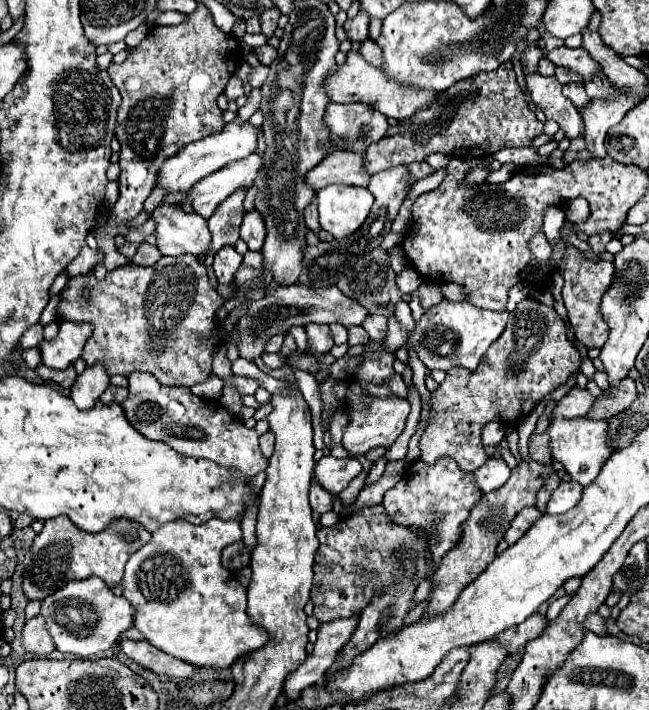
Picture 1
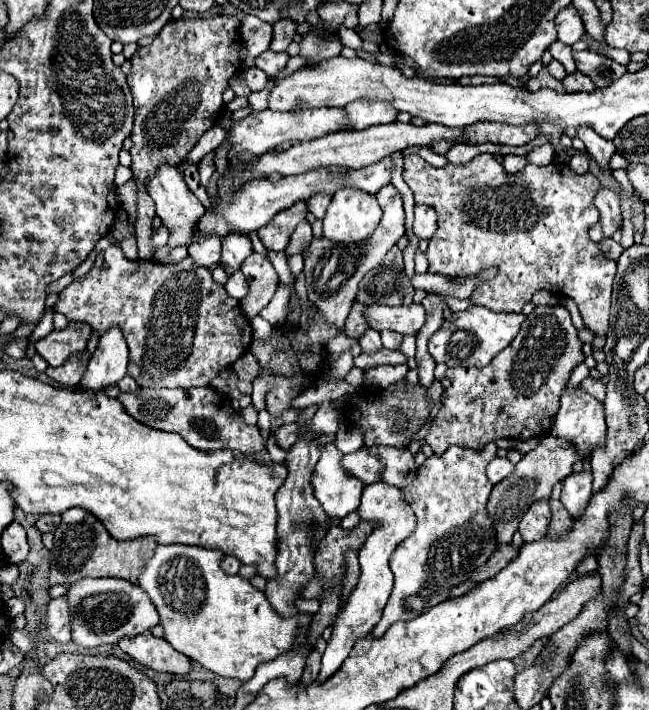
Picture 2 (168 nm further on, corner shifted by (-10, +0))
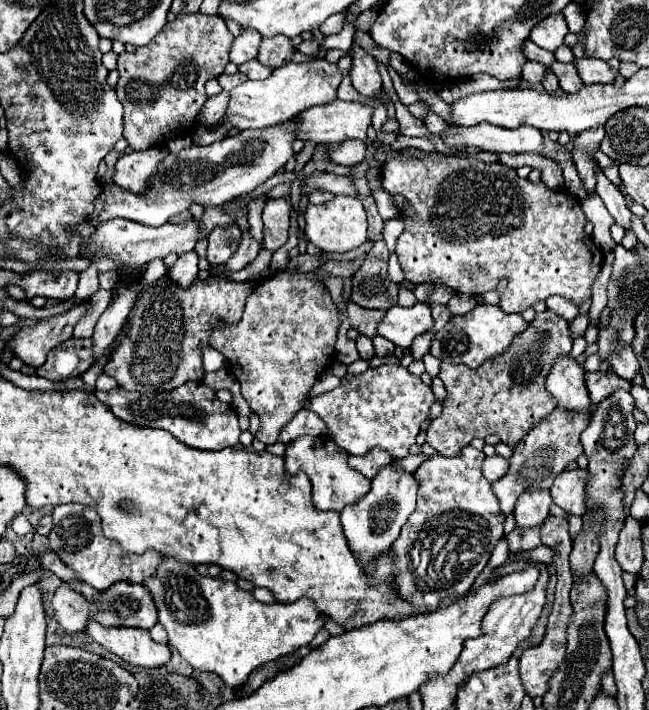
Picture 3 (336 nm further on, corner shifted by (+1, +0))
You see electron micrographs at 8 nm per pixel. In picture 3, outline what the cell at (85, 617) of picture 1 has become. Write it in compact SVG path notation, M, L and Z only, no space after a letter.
M117 583L113 589L101 593L99 601L93 601L93 621L99 621L105 627L139 627L139 629L151 629L157 623L157 607L151 597L151 593L143 585L133 583Z

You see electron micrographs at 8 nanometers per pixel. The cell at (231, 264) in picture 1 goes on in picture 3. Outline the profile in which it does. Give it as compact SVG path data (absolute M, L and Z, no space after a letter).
M237 225L213 227L213 231L207 235L207 241L207 261L211 265L221 265L237 251L237 245L241 241L241 229Z

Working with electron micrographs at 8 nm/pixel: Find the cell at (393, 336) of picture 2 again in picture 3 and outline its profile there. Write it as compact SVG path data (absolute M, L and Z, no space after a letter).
M381 335L373 337L373 345L375 345L377 357L387 357L387 355L393 355L393 351L395 351L395 345L391 341L385 341Z

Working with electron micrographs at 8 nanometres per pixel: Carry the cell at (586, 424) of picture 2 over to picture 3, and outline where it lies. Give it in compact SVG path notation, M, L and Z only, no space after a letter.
M569 355L557 357L545 381L547 391L557 399L559 409L589 411L591 399L585 385L585 369Z

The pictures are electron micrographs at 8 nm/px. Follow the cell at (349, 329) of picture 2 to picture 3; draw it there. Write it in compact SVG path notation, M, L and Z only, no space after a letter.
M353 301L347 303L347 313L349 313L351 327L355 327L361 335L365 335L369 339L373 339L377 335L377 325L385 317L385 311L381 311L381 309L363 309L363 307L355 305Z

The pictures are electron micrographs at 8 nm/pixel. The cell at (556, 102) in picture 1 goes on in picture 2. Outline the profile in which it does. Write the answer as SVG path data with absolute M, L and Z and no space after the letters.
M584 125L578 127L578 135L576 135L576 137L580 137L580 139L584 141L588 155L590 155L602 169L610 169L610 167L608 167L608 161L610 161L610 157L614 155L614 143L612 143L612 141L606 141L606 139L600 137L594 129L584 127Z

